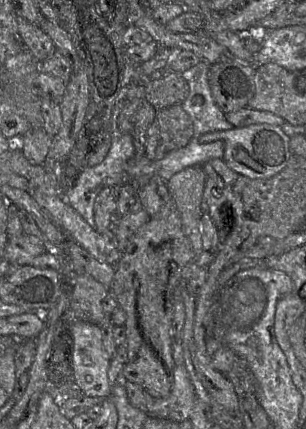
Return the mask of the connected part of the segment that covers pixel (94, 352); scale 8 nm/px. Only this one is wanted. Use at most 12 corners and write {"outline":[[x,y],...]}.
{"outline":[[75,320],[72,368],[84,396],[108,398],[99,326]]}

